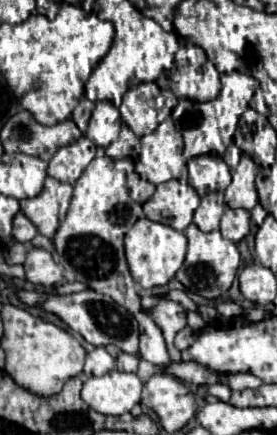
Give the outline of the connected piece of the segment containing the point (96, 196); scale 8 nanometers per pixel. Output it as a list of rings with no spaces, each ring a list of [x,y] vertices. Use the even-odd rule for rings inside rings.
[[[109,156],[95,158],[83,172],[83,176],[77,180],[73,188],[73,198],[67,210],[67,218],[59,226],[53,244],[59,256],[59,262],[63,264],[65,272],[73,276],[73,280],[87,284],[95,292],[111,296],[117,304],[125,306],[139,322],[139,340],[141,350],[139,356],[153,362],[153,364],[167,364],[169,352],[163,340],[163,334],[159,326],[143,312],[143,306],[139,302],[139,294],[135,288],[135,282],[129,274],[127,260],[125,260],[125,248],[123,248],[123,236],[125,232],[143,216],[141,204],[135,204],[127,190],[125,180],[125,164],[127,160],[113,160]]]

